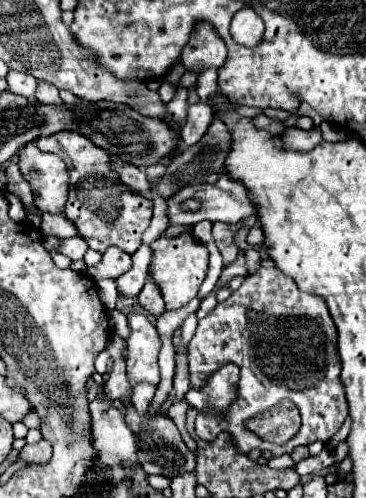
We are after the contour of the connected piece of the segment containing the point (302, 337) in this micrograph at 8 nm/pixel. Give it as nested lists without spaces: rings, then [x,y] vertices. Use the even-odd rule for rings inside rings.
[[[260,267],[244,279],[238,291],[198,321],[198,329],[188,345],[192,387],[202,387],[212,369],[224,363],[236,363],[240,367],[238,401],[230,407],[228,415],[196,419],[196,433],[202,439],[214,439],[220,431],[228,431],[242,453],[260,449],[270,451],[272,455],[284,455],[292,453],[298,445],[310,445],[314,441],[326,443],[348,417],[344,387],[340,383],[336,327],[328,307],[320,297],[300,291],[294,279],[276,267]],[[284,399],[292,401],[302,415],[302,427],[292,441],[270,445],[246,429],[246,421],[258,413],[270,411]]]

